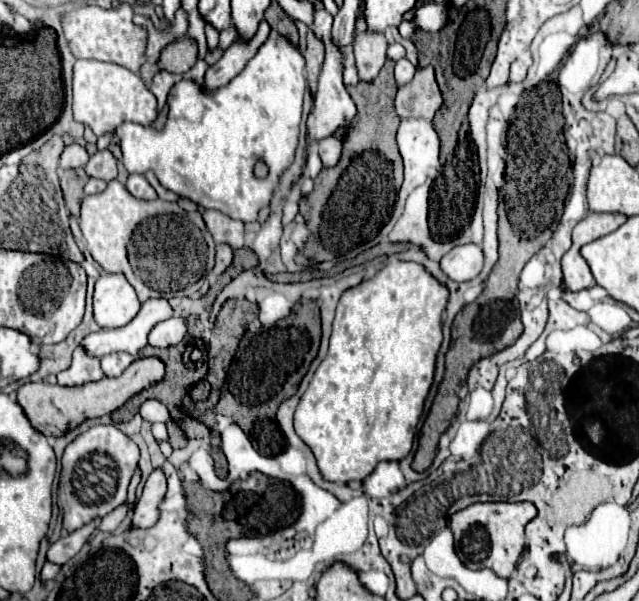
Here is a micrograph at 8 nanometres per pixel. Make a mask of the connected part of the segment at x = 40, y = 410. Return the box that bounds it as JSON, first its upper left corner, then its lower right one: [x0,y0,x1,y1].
[17,357,165,437]

